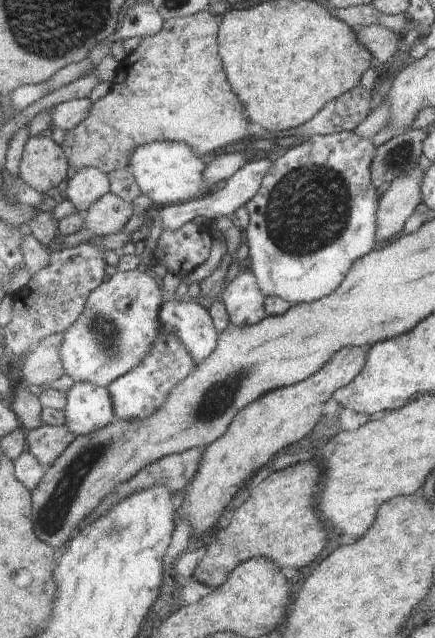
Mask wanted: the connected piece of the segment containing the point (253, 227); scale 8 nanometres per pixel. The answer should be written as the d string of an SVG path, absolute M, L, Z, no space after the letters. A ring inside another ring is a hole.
M343 131L330 135L315 135L303 141L299 146L288 148L274 160L271 170L265 176L259 192L245 204L245 208L249 214L249 224L245 229L246 245L248 246L250 263L252 264L253 274L256 274L260 283L260 289L265 296L276 296L283 298L292 305L305 304L321 300L333 294L348 277L349 270L352 269L353 263L360 258L367 256L373 249L380 247L377 242L377 212L380 209L379 194L377 188L373 184L373 176L371 176L371 164L377 156L377 144L373 140L363 138L353 131Z

